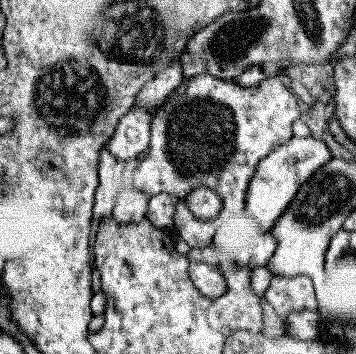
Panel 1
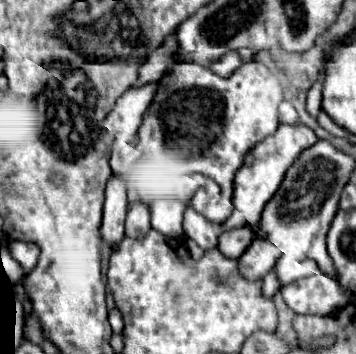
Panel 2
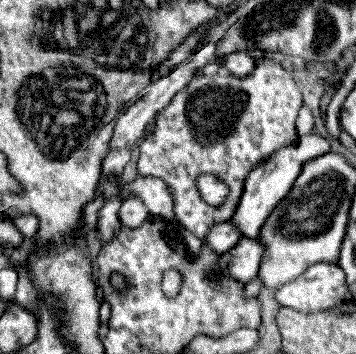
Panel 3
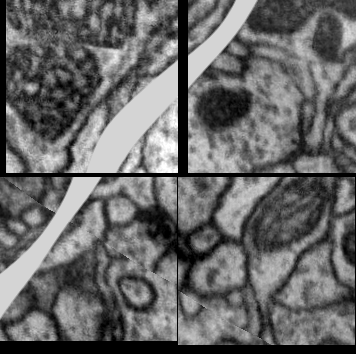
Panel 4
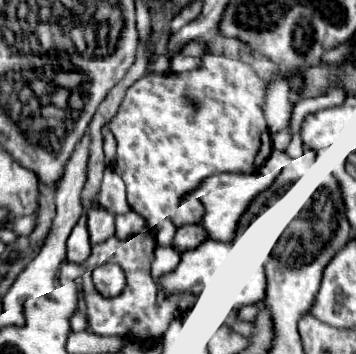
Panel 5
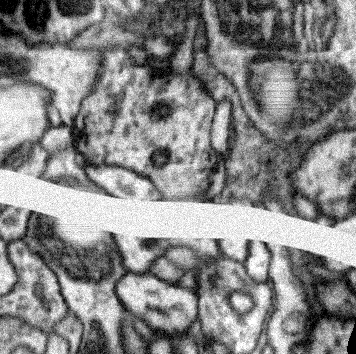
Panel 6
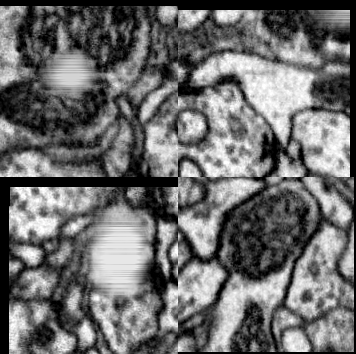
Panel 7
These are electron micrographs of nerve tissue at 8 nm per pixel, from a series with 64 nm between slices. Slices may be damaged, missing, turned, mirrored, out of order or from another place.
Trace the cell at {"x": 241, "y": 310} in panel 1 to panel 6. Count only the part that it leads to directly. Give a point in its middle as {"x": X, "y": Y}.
{"x": 218, "y": 278}

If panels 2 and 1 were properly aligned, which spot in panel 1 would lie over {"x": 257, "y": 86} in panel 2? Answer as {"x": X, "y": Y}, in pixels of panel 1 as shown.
{"x": 271, "y": 99}

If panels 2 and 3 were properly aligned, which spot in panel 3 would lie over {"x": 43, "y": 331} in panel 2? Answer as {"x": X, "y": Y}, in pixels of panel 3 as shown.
{"x": 32, "y": 307}

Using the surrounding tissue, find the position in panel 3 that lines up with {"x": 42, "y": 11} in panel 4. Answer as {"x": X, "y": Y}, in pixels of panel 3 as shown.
{"x": 53, "y": 38}

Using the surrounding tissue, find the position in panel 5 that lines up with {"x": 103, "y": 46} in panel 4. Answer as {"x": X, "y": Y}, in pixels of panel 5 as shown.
{"x": 96, "y": 61}

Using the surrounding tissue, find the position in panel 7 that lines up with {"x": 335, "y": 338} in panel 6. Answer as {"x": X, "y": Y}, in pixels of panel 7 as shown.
{"x": 26, "y": 330}

